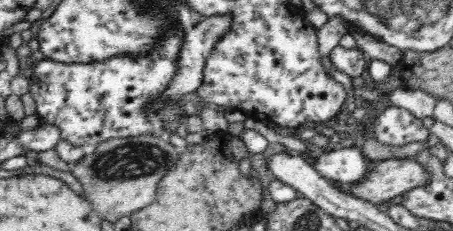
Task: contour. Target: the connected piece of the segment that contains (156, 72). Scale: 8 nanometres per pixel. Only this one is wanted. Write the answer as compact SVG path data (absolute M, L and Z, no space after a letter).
M170 30L164 32L160 38L160 46L154 46L152 53L148 55L125 55L89 64L64 64L45 59L38 62L34 74L29 78L30 92L36 101L36 114L42 117L42 123L52 124L61 131L60 138L66 139L74 146L93 144L98 146L106 139L114 137L152 136L149 133L157 133L161 137L176 133L177 125L187 116L186 112L179 109L178 101L166 103L158 112L149 108L149 102L158 98L168 84L172 82L172 76L176 76L176 59L183 43L184 32Z

